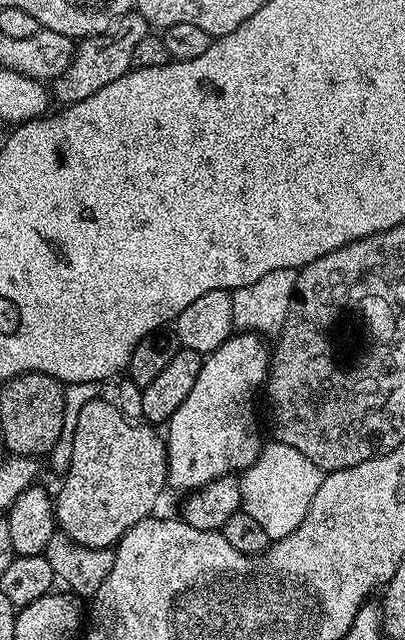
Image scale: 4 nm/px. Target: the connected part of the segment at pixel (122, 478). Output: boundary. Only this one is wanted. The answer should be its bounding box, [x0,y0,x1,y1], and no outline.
[55,399,169,549]

